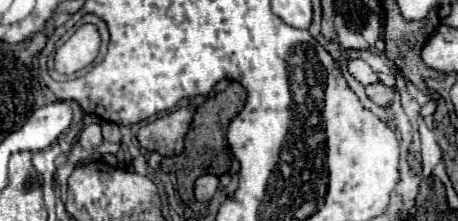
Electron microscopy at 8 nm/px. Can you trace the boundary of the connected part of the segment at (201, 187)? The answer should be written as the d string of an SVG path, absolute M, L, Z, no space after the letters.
M201 175L195 181L195 197L197 201L211 201L219 187L219 177L217 175Z

